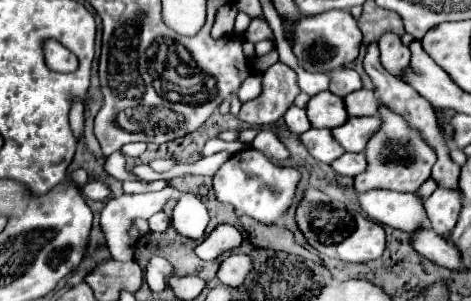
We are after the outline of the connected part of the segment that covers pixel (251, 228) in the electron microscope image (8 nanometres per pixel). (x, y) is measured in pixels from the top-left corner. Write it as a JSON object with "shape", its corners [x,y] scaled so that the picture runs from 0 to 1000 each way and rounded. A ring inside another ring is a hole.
{"shape":[[[510,714],[510,741],[522,767],[522,781],[531,787],[539,821],[561,821],[561,827],[577,827],[577,834],[607,834],[607,841],[628,841],[628,847],[645,847],[658,854],[658,834],[650,834],[624,787],[624,774],[607,754],[590,754],[590,748],[556,748],[522,714]]]}

